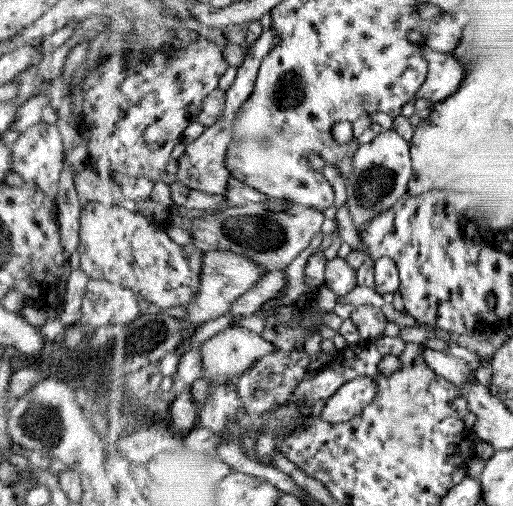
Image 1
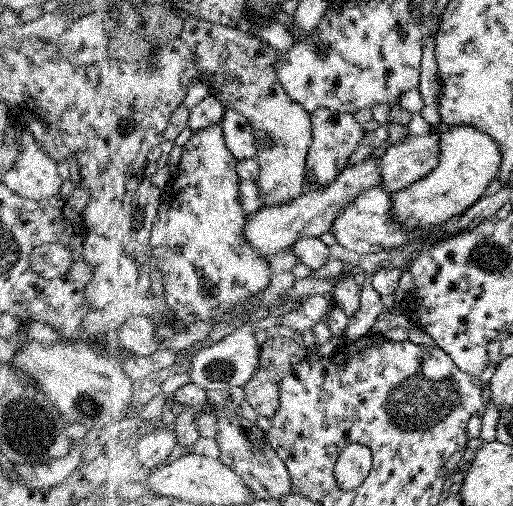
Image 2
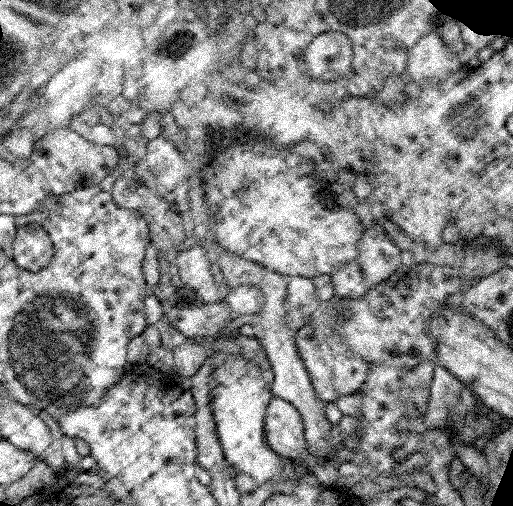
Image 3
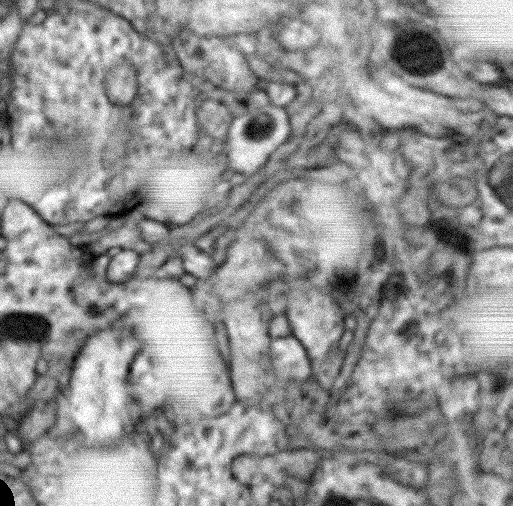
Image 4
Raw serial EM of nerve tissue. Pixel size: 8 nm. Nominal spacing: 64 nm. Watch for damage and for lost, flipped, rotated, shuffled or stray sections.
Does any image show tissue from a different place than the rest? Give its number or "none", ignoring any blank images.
none

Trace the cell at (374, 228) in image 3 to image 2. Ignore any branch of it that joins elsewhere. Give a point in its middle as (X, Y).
(208, 112)

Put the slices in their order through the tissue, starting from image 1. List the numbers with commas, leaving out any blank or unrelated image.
1, 4, 2, 3

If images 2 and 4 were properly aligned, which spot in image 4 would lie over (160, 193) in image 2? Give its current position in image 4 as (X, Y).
(358, 279)

